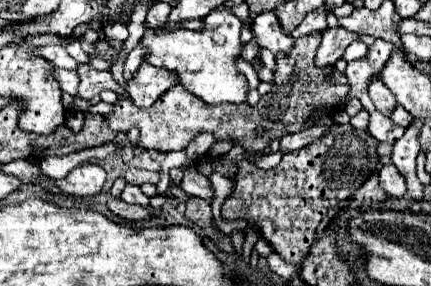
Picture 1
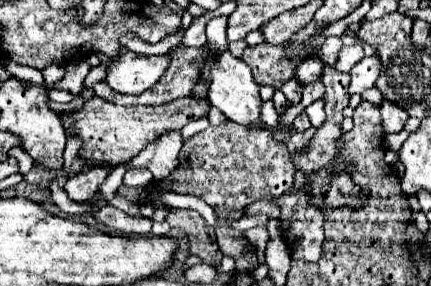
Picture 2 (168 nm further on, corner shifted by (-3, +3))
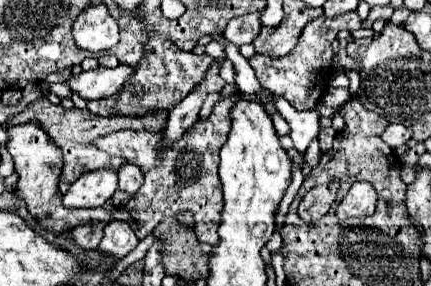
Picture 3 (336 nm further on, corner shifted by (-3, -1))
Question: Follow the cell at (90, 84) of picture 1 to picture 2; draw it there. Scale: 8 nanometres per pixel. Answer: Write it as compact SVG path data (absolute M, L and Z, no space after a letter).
M177 47L177 49L171 49L167 55L169 55L169 67L165 69L165 73L157 81L157 85L153 85L149 91L143 91L143 95L117 95L115 91L109 91L109 87L105 87L103 81L93 87L95 95L109 103L115 103L115 105L163 105L163 103L169 103L179 97L189 97L191 89L195 87L195 83L199 81L199 75L201 75L201 61L205 59L203 49Z

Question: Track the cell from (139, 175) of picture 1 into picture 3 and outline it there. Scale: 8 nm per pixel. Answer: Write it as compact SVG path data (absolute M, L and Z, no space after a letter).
M125 163L119 169L119 189L127 191L127 193L137 193L139 187L143 183L143 173L135 163Z

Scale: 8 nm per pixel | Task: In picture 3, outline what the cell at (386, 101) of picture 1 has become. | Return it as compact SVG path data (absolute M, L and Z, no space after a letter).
M389 123L383 131L383 141L389 145L389 147L399 147L403 143L407 143L411 139L411 129L405 127L405 125L397 125L397 123Z

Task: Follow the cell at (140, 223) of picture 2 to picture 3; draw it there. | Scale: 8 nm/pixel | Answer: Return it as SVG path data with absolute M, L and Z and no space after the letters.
M91 223L91 225L81 225L73 229L73 239L83 247L83 249L97 249L101 239L103 239L103 229L107 223Z

